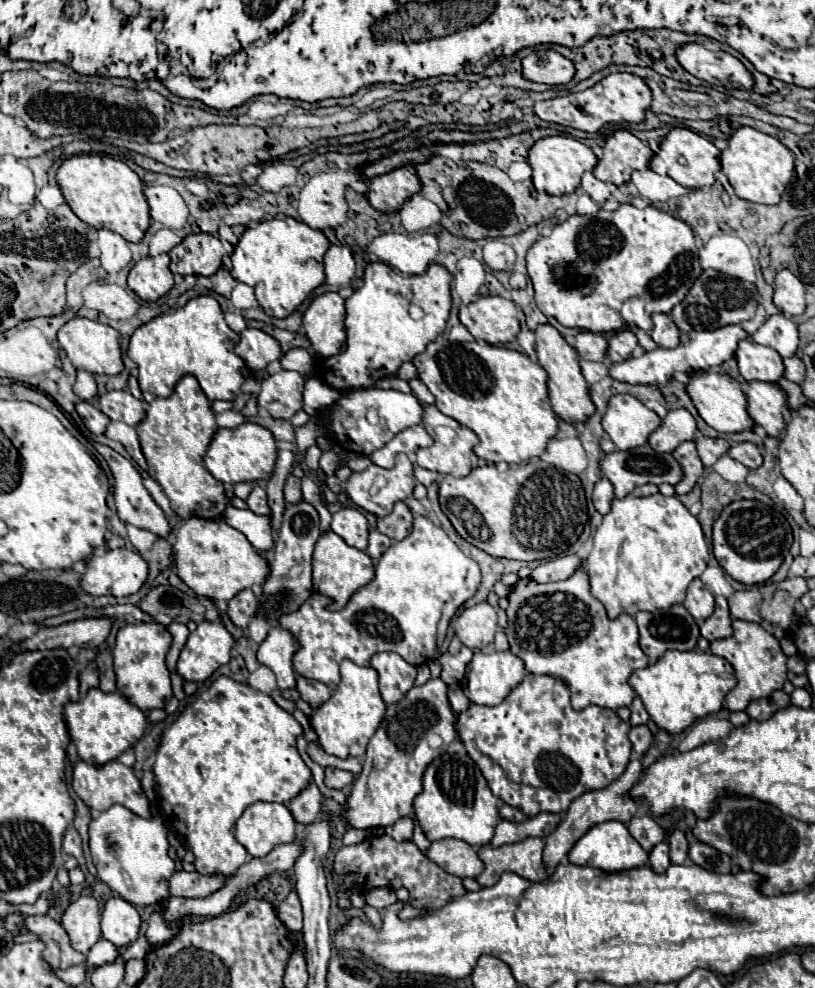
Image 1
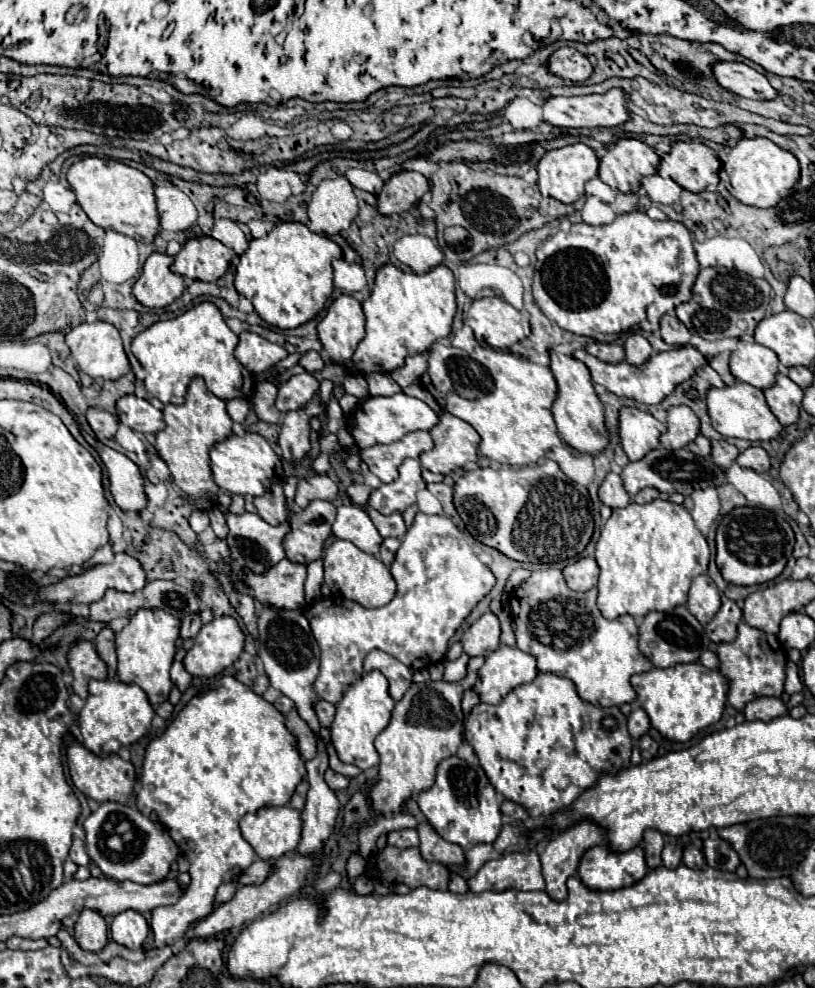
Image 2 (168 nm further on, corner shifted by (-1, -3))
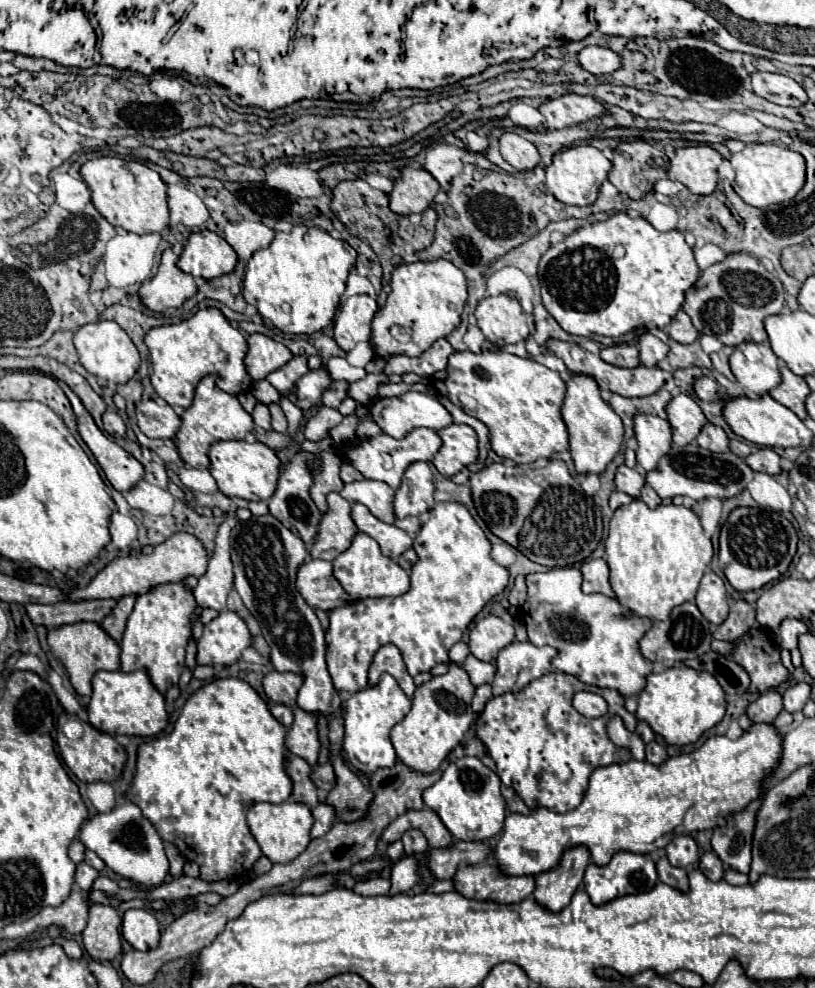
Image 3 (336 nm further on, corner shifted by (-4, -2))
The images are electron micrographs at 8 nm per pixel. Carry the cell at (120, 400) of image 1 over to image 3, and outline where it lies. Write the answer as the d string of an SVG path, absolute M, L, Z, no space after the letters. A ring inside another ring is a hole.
M141 400L135 408L137 426L147 438L173 438L181 426L181 418L169 404L157 404L155 400Z

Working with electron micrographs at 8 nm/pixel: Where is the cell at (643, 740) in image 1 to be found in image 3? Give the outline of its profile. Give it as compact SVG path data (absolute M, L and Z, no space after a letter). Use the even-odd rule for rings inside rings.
M655 740L649 742L649 744L647 744L647 760L649 760L651 764L661 764L661 762L665 762L665 760L667 760L665 748L663 748L661 744L657 744Z

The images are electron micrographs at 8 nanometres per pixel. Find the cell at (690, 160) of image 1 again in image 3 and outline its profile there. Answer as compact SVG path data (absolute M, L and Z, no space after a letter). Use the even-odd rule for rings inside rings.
M707 144L677 148L669 166L669 178L685 184L693 194L711 194L717 186L721 154Z

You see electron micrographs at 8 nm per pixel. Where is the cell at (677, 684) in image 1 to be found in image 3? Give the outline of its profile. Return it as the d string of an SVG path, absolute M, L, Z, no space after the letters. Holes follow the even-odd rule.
M673 666L667 668L659 674L651 672L647 676L647 686L643 688L643 692L639 694L639 708L637 708L637 718L645 720L655 734L663 736L667 744L675 744L675 746L685 746L685 744L693 744L701 738L701 734L709 728L713 728L717 722L721 722L721 718L725 716L725 692L719 686L719 682L715 680L713 674L707 672L697 672L691 670L689 666Z

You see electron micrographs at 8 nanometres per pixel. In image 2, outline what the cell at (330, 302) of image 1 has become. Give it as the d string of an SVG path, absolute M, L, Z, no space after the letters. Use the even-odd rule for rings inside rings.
M340 295L318 323L318 337L334 363L350 359L364 339L362 303L352 295Z

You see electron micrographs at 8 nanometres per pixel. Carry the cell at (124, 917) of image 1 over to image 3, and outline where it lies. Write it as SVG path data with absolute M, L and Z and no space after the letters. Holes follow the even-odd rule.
M127 910L121 922L123 938L135 950L151 950L159 942L159 922L149 910Z

